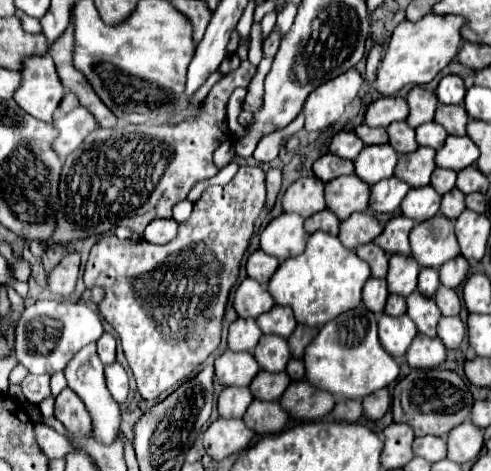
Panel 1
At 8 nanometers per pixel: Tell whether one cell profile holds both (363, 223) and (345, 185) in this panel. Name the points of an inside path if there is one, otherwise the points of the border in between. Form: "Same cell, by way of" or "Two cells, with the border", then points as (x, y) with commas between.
Two cells, with the border (341, 221), (344, 221), (346, 220), (346, 218), (349, 218), (354, 212), (363, 212), (369, 210)

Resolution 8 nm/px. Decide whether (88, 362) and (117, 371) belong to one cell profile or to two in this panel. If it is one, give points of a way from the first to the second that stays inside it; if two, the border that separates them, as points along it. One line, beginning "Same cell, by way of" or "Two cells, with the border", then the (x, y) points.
Two cells, with the border (104, 367), (106, 386), (108, 387), (109, 393), (112, 395), (112, 398), (114, 398), (114, 400), (119, 405)

